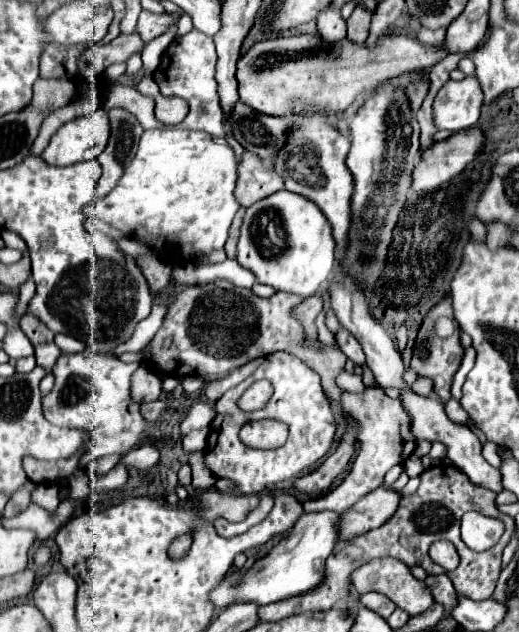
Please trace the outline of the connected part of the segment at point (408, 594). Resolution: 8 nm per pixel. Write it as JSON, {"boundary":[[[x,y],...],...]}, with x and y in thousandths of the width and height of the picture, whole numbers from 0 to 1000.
{"boundary":[[[761,883],[719,886],[719,889],[703,892],[703,896],[696,896],[692,902],[684,902],[680,905],[680,927],[684,927],[684,934],[692,940],[699,940],[699,937],[734,937],[734,940],[742,940],[750,949],[757,949],[773,965],[780,965],[792,975],[815,972],[838,953],[830,934],[792,908],[788,896],[780,896],[776,889],[769,889]]]}

